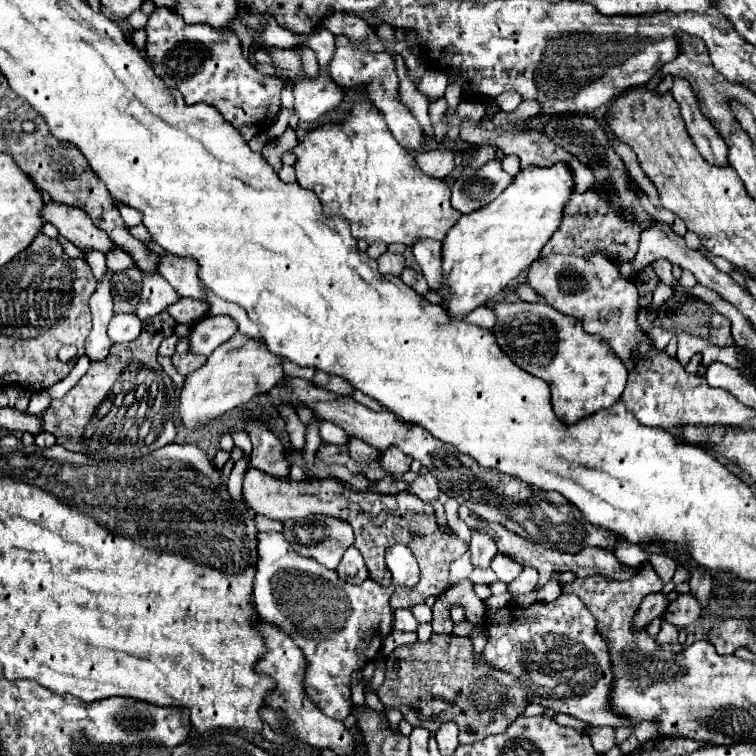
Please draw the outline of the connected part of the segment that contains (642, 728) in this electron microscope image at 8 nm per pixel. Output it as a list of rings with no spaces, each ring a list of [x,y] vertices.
[[[640,722],[640,726],[636,726],[634,732],[636,732],[636,738],[638,738],[640,744],[658,738],[658,734],[656,734],[656,726],[652,726],[652,722]]]

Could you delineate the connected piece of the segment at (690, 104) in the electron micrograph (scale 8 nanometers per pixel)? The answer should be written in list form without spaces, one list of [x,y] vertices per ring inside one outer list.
[[[676,78],[672,86],[672,96],[680,104],[688,134],[694,140],[702,158],[714,166],[730,166],[728,164],[728,144],[720,136],[720,132],[712,126],[712,122],[708,122],[708,118],[700,112],[698,100],[690,84],[686,80]]]

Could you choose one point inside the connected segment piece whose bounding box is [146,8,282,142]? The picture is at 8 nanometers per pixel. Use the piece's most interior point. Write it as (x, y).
(203, 65)

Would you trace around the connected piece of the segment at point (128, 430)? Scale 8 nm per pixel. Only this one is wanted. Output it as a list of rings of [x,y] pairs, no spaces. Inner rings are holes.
[[[168,312],[156,314],[156,318],[144,322],[142,334],[134,342],[112,344],[110,354],[100,362],[92,362],[88,372],[64,398],[52,400],[52,404],[44,412],[44,428],[46,432],[56,436],[56,444],[72,452],[82,452],[94,458],[114,458],[114,460],[126,460],[126,458],[130,460],[146,456],[152,450],[172,444],[176,438],[174,410],[178,406],[178,398],[174,382],[170,380],[170,376],[164,374],[162,366],[158,364],[158,346],[164,338],[174,334],[174,328],[176,320]]]

